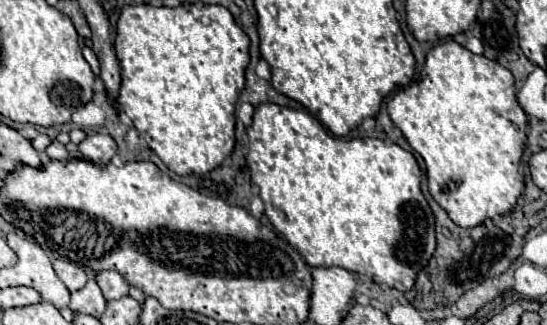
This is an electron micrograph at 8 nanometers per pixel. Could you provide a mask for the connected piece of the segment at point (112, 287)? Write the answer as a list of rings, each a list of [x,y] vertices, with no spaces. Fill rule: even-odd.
[[[98,271],[96,273],[96,283],[102,289],[102,295],[106,301],[112,299],[120,299],[124,295],[128,295],[128,283],[124,281],[124,277],[116,271]]]

